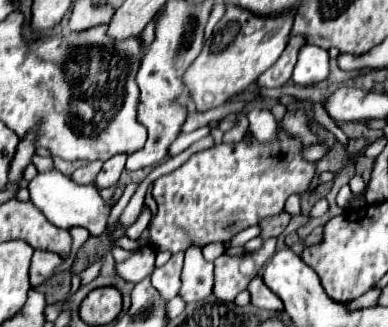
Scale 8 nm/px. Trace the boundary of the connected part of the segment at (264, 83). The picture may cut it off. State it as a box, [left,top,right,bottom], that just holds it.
[258,36,306,88]

